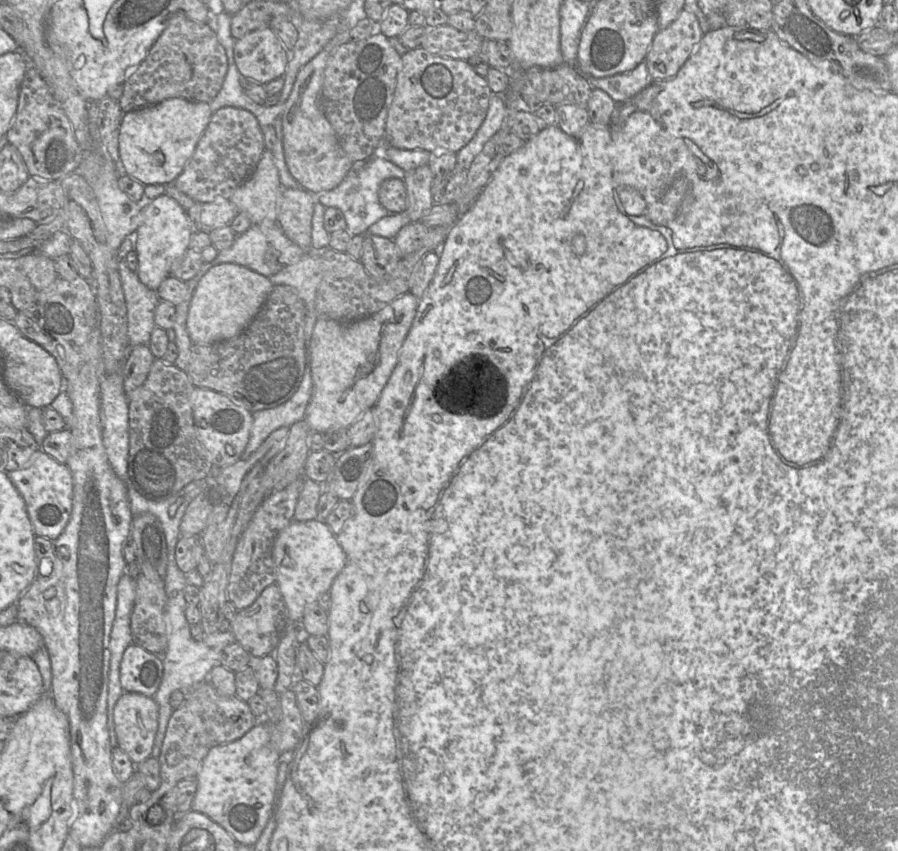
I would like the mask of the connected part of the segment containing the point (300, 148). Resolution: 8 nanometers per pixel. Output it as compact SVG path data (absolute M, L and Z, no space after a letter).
M340 22L339 32L299 70L281 115L284 157L288 170L301 188L315 195L337 187L353 165L322 107L324 72L328 59L336 48L349 41L351 29L343 27Z

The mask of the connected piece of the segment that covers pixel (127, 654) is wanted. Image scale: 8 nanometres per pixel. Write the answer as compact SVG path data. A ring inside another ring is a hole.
M131 644L124 652L120 667L120 683L124 692L140 693L153 697L163 677L163 654L153 654L142 647Z

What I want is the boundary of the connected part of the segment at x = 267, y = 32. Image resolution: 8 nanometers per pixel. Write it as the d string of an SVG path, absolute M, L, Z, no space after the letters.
M269 28L256 29L235 40L234 60L242 76L266 84L283 76L287 50Z

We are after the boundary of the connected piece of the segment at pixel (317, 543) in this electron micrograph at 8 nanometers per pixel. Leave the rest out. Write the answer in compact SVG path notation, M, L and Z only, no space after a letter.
M293 520L277 536L273 546L277 586L287 607L288 625L299 624L305 608L329 589L346 564L346 555L336 535L325 522Z

